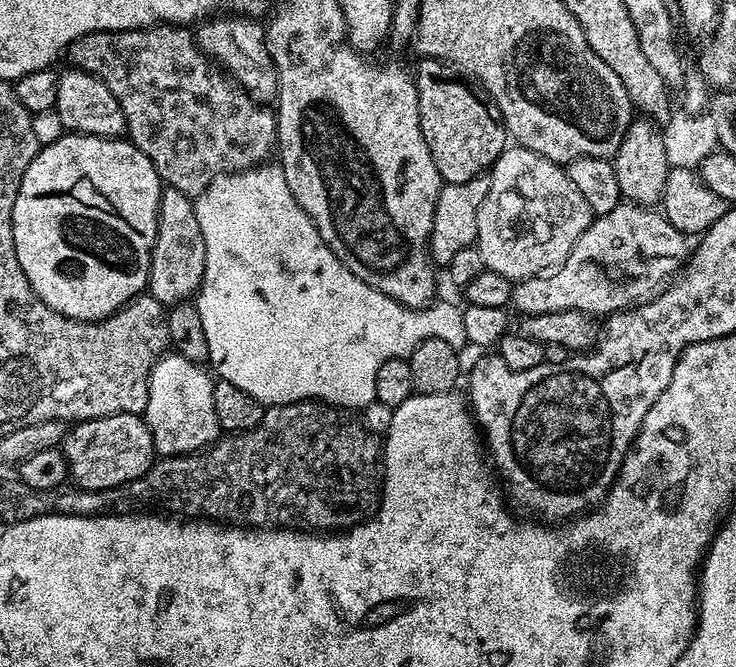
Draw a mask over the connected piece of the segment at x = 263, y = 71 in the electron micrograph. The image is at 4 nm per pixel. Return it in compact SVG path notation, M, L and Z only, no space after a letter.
M217 14L199 21L195 25L194 35L197 48L215 61L232 83L244 89L253 100L272 102L277 99L280 86L278 74L268 53L265 25L259 19L245 18L240 14Z

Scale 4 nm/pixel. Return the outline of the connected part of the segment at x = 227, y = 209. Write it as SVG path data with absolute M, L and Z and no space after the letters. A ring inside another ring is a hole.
M265 162L255 168L247 168L245 172L230 172L226 176L216 176L210 182L210 186L206 186L204 193L195 197L194 203L198 214L198 226L206 242L206 266L202 274L200 290L194 297L194 303L202 318L202 330L206 334L207 363L212 364L211 371L219 379L234 382L238 390L246 390L250 398L259 400L261 404L275 406L323 402L345 410L363 410L376 399L375 378L384 362L411 356L418 345L430 338L442 338L442 342L450 342L450 346L454 346L457 350L465 347L466 326L462 326L464 314L459 307L456 309L452 304L433 302L426 308L407 308L394 302L394 298L374 290L374 286L366 286L362 278L350 274L350 270L346 270L346 266L333 254L330 246L324 243L322 234L318 234L318 226L314 226L310 214L306 214L306 210L298 206L294 194L290 194L290 186L286 186L284 169L279 163Z

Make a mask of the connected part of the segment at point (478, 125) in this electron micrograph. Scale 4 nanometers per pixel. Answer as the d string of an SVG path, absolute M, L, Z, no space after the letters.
M424 58L419 62L416 72L414 68L414 79L420 129L441 181L457 184L485 175L506 147L506 129L496 117L496 103L491 94L473 76L467 76L445 60Z

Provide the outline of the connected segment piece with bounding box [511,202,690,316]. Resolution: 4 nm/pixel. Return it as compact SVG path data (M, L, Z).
M621 202L614 210L593 219L560 267L515 283L511 307L524 316L570 309L591 316L609 316L651 300L663 291L689 255L687 237L671 226L661 211Z

